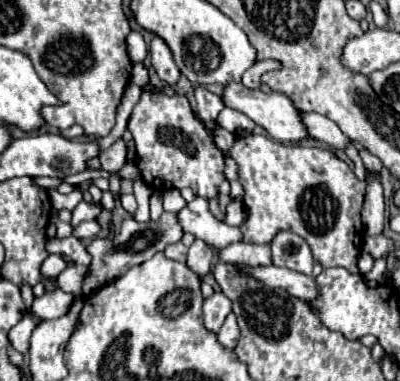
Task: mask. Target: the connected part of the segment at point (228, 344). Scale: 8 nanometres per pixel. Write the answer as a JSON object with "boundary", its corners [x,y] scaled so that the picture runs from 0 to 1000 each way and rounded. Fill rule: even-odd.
{"boundary":[[[578,819],[563,840],[563,850],[553,856],[553,866],[543,871],[543,892],[548,903],[558,903],[563,913],[588,913],[593,892],[598,892],[598,861],[593,861],[593,845],[588,845],[588,824]]]}

